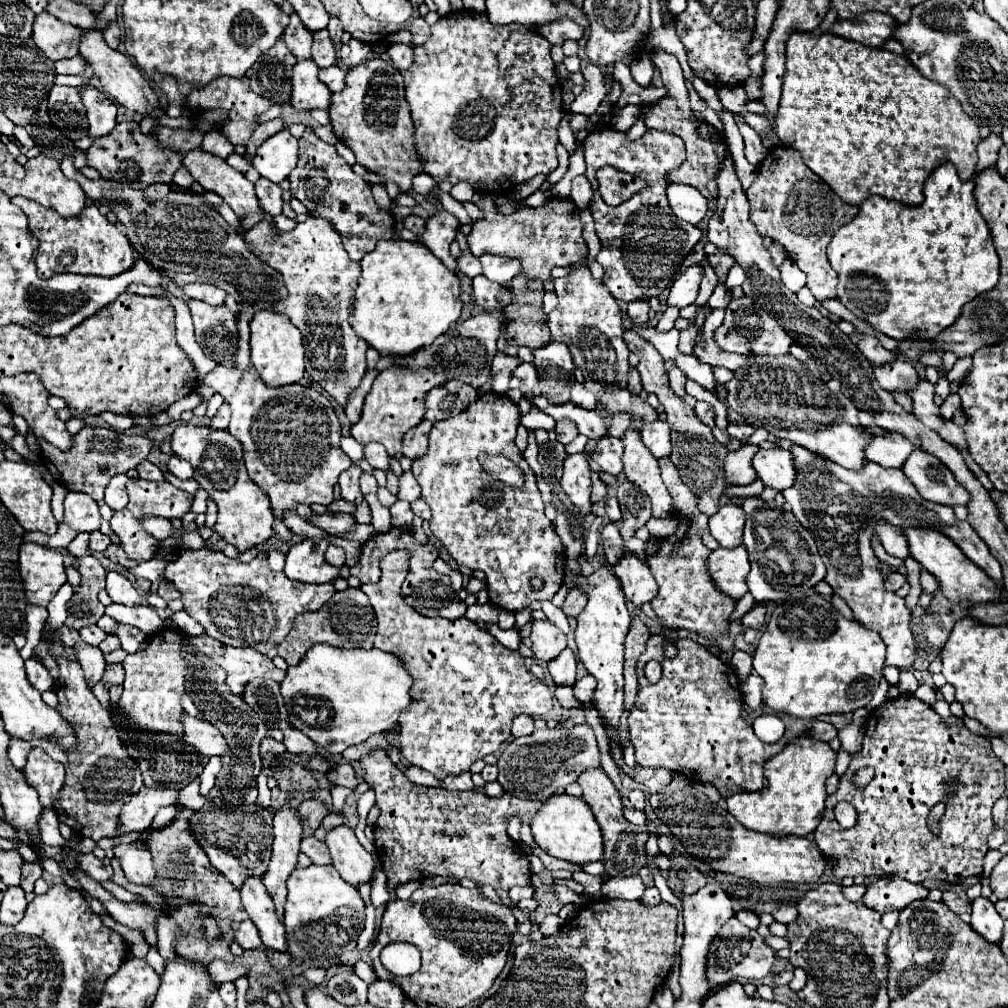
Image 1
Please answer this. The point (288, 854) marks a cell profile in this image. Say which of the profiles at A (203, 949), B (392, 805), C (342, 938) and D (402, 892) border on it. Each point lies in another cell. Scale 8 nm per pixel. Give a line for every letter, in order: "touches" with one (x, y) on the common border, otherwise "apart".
A: apart
B: apart
C: touches (286, 893)
D: apart

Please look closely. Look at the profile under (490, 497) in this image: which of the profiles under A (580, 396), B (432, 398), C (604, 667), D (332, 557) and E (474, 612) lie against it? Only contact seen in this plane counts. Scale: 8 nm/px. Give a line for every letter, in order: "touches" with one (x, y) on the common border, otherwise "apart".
A: apart
B: touches (450, 418)
C: touches (559, 587)
D: apart
E: touches (493, 605)

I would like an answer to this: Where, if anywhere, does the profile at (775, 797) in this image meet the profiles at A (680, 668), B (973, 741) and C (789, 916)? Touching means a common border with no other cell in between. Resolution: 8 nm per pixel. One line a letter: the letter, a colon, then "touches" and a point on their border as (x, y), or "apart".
A: touches (763, 774)
B: touches (821, 817)
C: apart

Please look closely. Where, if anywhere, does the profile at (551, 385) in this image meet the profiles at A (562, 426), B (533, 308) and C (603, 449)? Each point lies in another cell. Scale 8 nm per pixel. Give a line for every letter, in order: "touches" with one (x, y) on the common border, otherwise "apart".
A: apart
B: touches (542, 346)
C: apart

